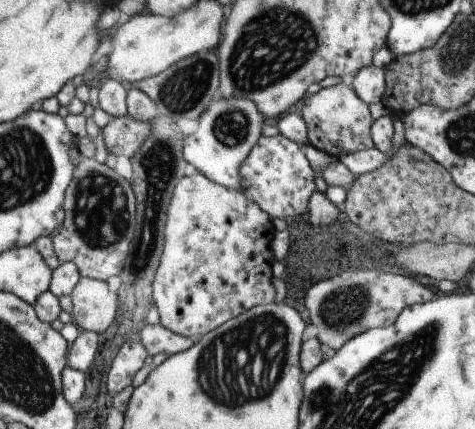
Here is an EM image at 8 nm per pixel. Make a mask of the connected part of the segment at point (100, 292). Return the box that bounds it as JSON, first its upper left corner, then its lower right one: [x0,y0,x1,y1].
[71,278,120,333]

